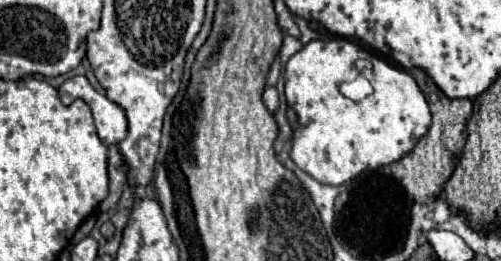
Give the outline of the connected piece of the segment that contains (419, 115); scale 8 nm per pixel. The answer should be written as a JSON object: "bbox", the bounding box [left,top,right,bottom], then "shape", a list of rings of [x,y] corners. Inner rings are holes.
{"bbox":[285,39,431,185],"shape":[[[313,39],[297,51],[287,61],[285,99],[299,115],[291,159],[299,169],[327,185],[347,183],[365,169],[401,159],[425,135],[431,123],[429,105],[415,79],[351,39]],[[361,59],[367,61],[363,69],[359,69],[363,65],[359,63]],[[359,71],[373,85],[373,95],[353,103],[337,91],[337,85],[345,79],[355,79]]]}

